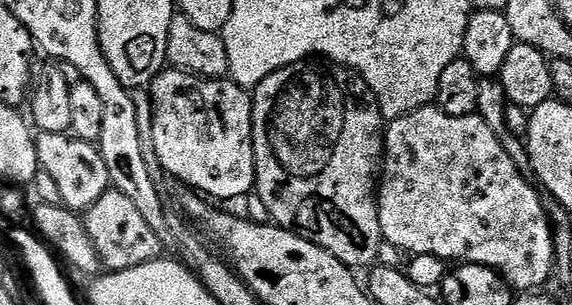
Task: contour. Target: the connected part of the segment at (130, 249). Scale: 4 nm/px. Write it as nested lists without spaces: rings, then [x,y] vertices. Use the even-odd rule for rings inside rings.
[[[115,189],[107,190],[95,205],[84,212],[85,228],[101,257],[101,264],[106,272],[135,269],[135,265],[149,263],[162,254],[163,244],[160,237],[147,225],[143,213],[135,209],[131,197]]]

